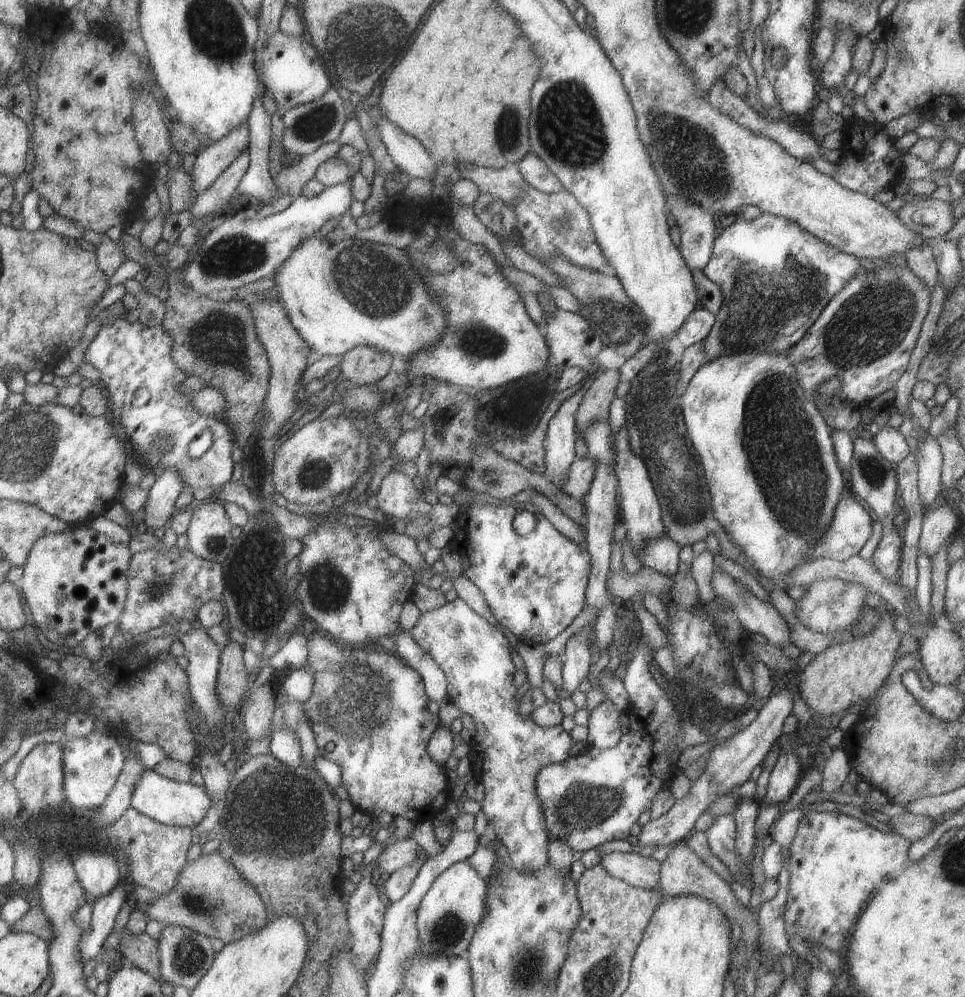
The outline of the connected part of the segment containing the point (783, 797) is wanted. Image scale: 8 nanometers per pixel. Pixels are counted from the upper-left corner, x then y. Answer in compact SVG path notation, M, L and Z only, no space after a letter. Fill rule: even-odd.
M788 752L777 758L769 777L767 793L760 807L783 806L800 782L802 766L796 754Z

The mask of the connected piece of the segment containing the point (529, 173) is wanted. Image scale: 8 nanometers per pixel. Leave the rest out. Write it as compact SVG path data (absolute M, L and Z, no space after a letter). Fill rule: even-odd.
M530 152L517 163L522 178L529 186L546 194L564 190L564 185L548 170L546 163L536 153Z

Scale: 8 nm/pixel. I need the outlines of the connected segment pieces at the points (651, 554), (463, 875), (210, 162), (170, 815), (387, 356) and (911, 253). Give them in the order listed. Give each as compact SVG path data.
M664 534L658 540L648 540L646 546L640 550L638 560L644 567L658 571L666 578L673 578L678 572L678 554L681 546Z
M467 860L448 867L434 880L417 912L420 954L426 956L465 957L476 926L486 911L488 880L484 880Z
M248 119L240 126L230 130L224 138L216 140L206 150L202 150L196 157L192 168L192 181L196 195L204 192L214 184L214 180L222 174L244 152L248 150L250 140L250 128Z
M148 769L142 772L142 778L136 782L131 807L165 825L189 826L193 829L202 822L212 803L204 786L170 780L156 774L154 769Z
M356 346L343 354L340 359L340 379L350 380L353 387L374 386L397 363L392 354L370 346Z
M925 241L922 246L910 246L906 252L907 266L924 282L924 286L928 290L934 290L934 286L940 280L939 268L937 260L934 258L934 250L932 246Z

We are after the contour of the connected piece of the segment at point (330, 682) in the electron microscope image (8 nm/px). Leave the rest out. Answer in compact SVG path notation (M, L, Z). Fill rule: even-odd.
M308 619L303 621L301 630L308 634L308 658L300 670L308 671L314 678L312 694L302 703L304 714L311 722L319 753L340 766L341 785L346 788L353 806L358 812L374 814L385 811L393 817L410 819L415 823L433 821L449 804L454 785L453 775L448 769L440 764L436 766L428 754L429 740L441 722L426 694L422 676L400 656L396 658L384 652L383 646L352 646L336 641ZM346 660L354 660L352 668L344 666L344 670L340 670L340 664L346 664Z

